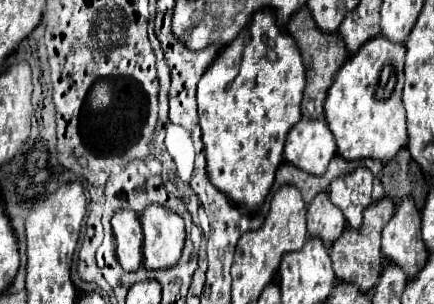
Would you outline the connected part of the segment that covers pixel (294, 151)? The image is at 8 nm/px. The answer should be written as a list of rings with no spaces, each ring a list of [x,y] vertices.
[[[300,121],[286,139],[284,157],[296,169],[322,177],[336,153],[334,137],[324,121]]]

